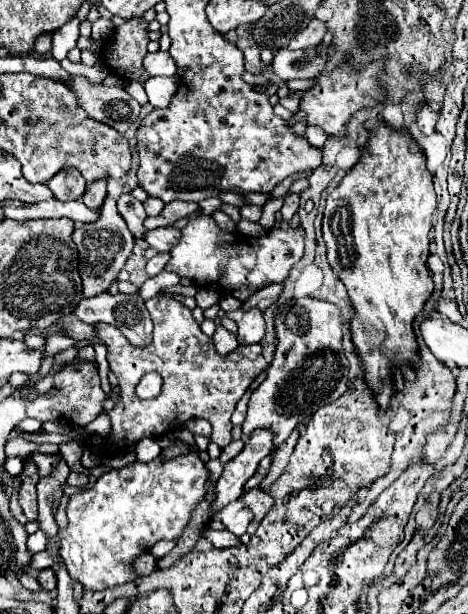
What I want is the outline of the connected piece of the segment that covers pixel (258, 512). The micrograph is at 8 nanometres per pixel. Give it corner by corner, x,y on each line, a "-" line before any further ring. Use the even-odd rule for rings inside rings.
256,487
256,489
246,491
246,493
242,495
242,501
244,501
244,503
250,507
250,511
254,513
254,521
250,521
250,527
248,527
248,533
254,535
256,529
258,529
258,525
260,525
260,521
262,521
262,519
266,517
266,513
272,509
274,499
272,499
266,491
262,491
260,487

